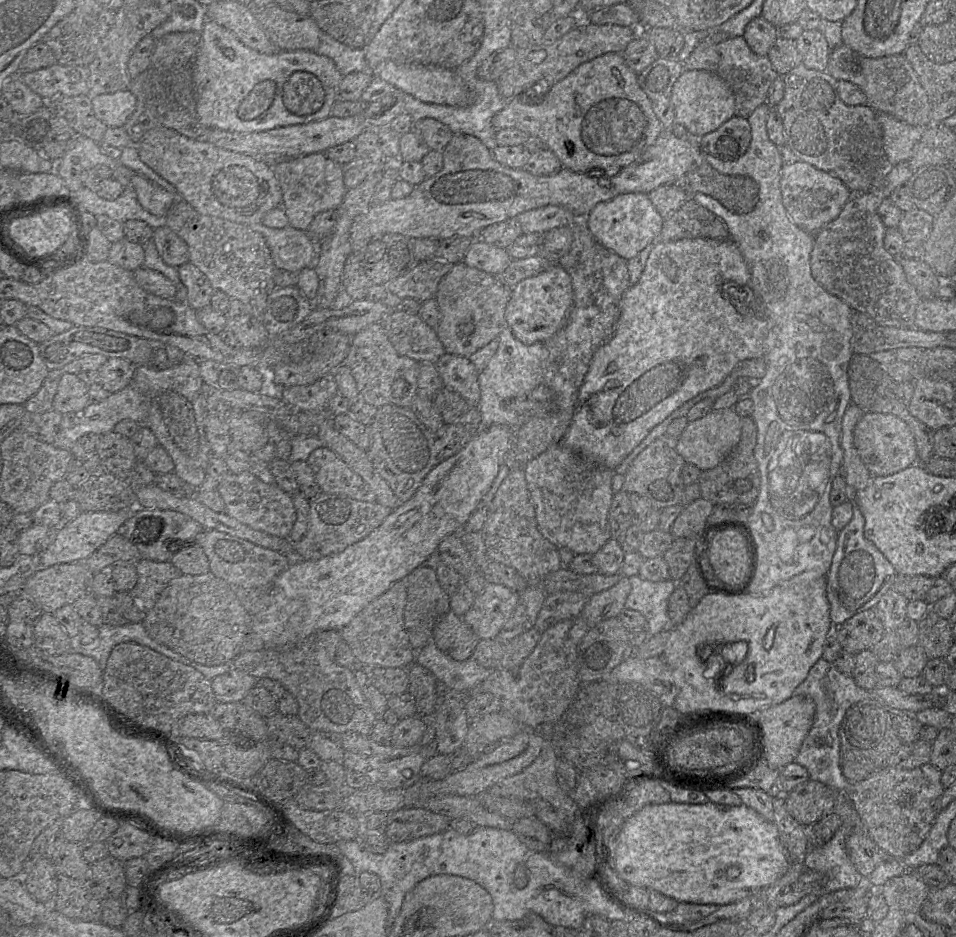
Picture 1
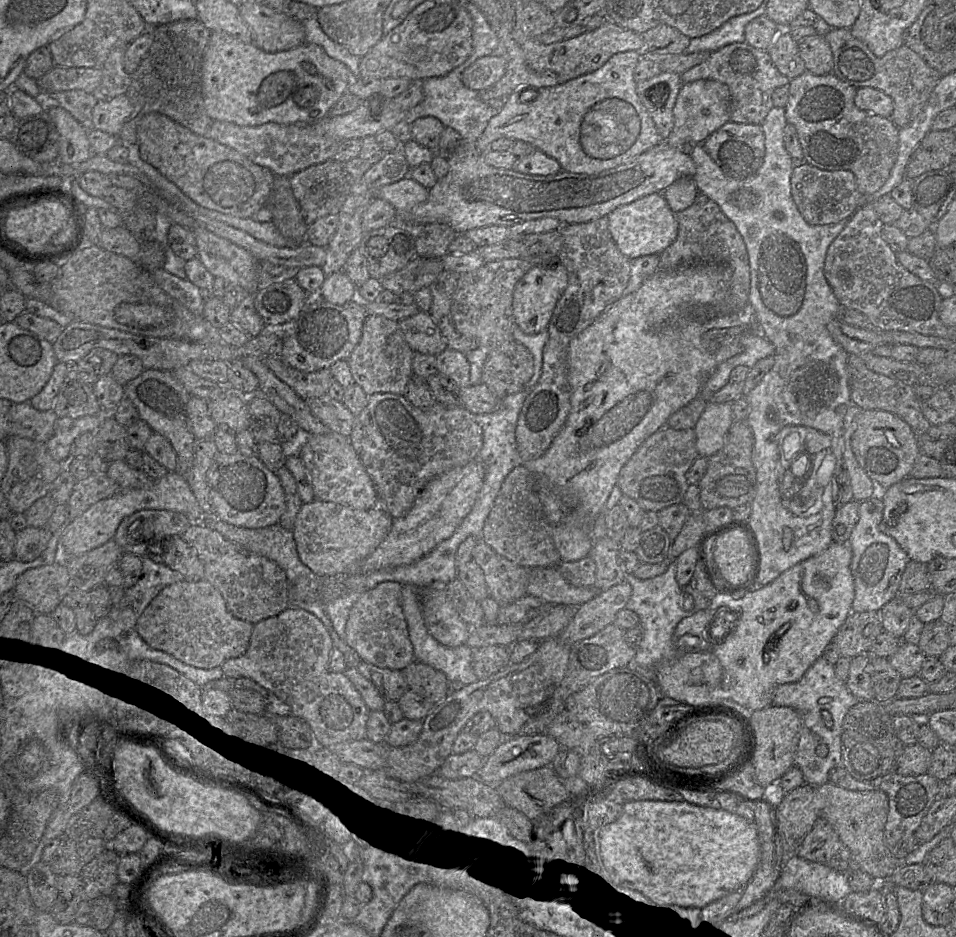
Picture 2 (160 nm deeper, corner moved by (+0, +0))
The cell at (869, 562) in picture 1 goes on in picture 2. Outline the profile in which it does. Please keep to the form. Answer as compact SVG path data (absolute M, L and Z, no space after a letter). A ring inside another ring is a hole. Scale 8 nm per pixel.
M870 497L859 502L859 519L848 540L852 552L850 570L855 589L852 612L879 612L885 604L897 598L901 576L910 561L897 541L879 529L883 508L882 499Z

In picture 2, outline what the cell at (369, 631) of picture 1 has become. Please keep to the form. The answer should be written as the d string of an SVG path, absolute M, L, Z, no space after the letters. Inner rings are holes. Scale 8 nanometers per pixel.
M387 580L379 583L375 587L365 591L359 598L358 600L352 605L348 619L346 622L345 626L345 640L346 643L349 647L354 649L357 654L359 655L360 659L368 664L375 665L379 668L390 668L390 669L396 669L396 670L403 670L406 666L411 664L413 661L415 661L415 655L414 655L414 648L412 645L412 642L409 637L409 631L408 631L408 625L406 618L404 616L404 612L401 606L401 596L402 596L402 590L405 585L410 585L410 584L400 584L398 582L392 581L392 580Z

